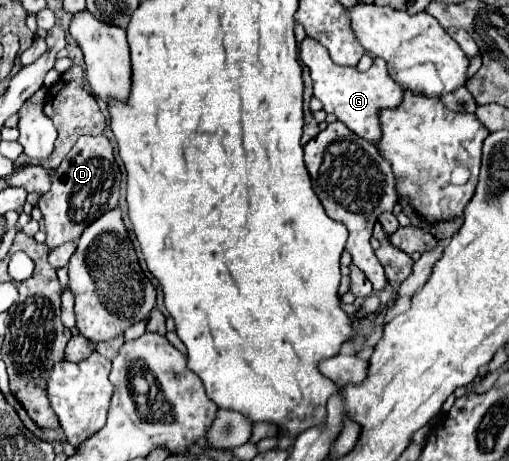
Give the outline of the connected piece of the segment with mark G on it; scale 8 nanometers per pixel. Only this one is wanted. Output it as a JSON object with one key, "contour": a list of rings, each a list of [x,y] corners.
{"contour":[[[305,38],[301,42],[301,60],[309,66],[313,80],[313,94],[323,102],[323,110],[327,114],[335,114],[337,120],[341,120],[351,132],[355,132],[363,140],[377,144],[377,140],[381,140],[381,126],[379,126],[381,110],[397,108],[405,92],[387,74],[385,60],[375,58],[373,66],[367,72],[357,72],[357,68],[349,66],[335,66],[329,58],[327,48],[313,38]]]}

